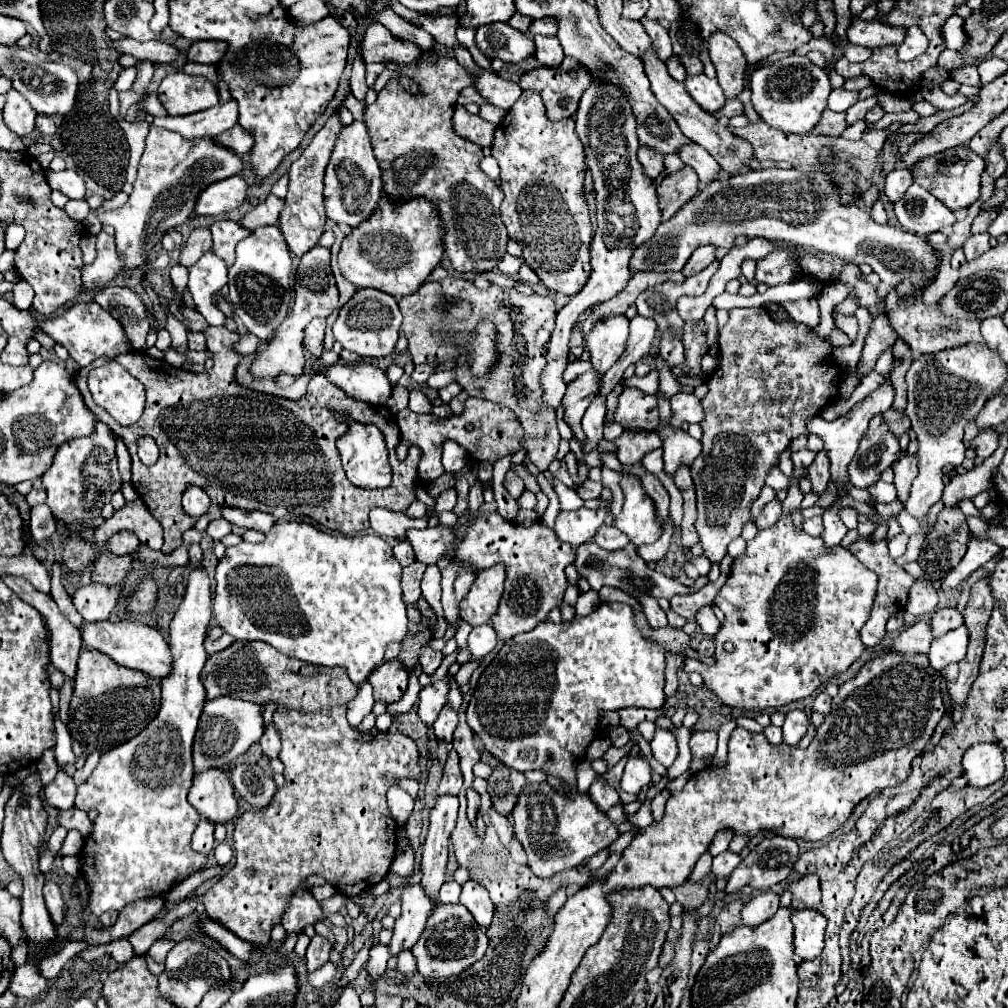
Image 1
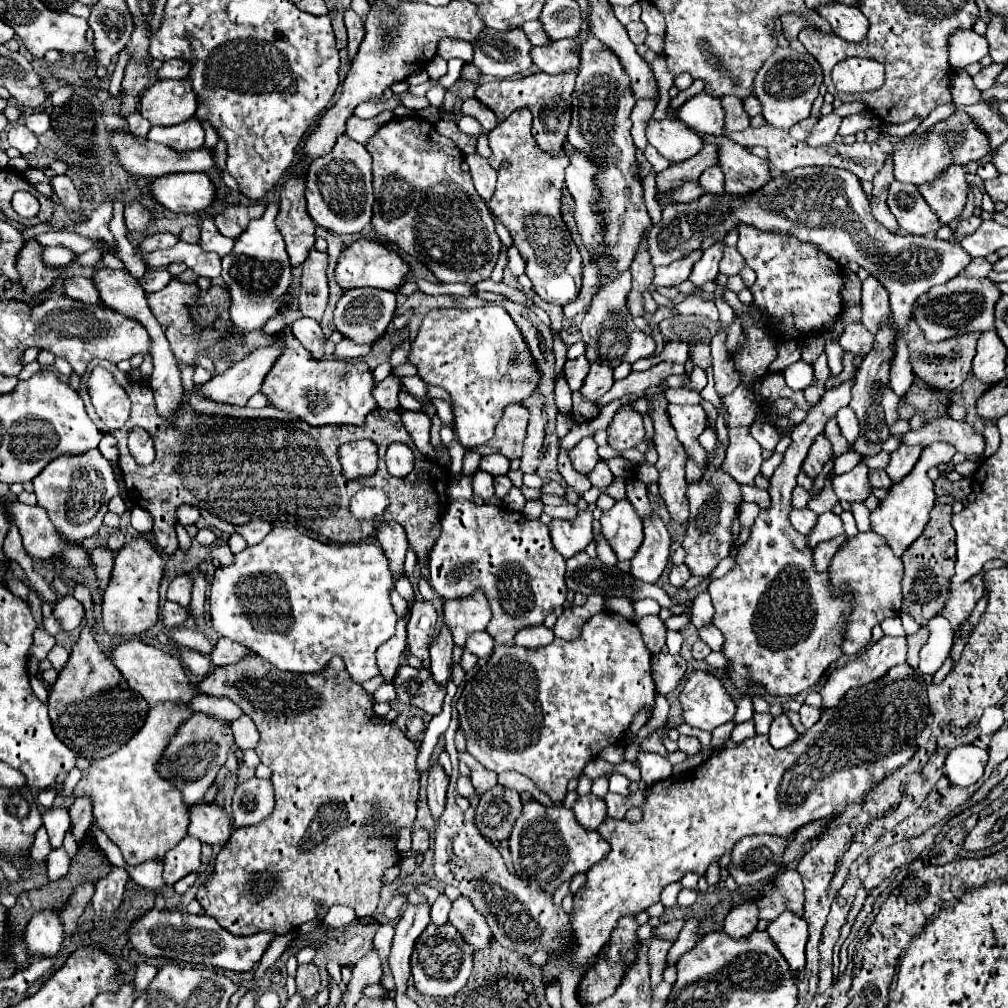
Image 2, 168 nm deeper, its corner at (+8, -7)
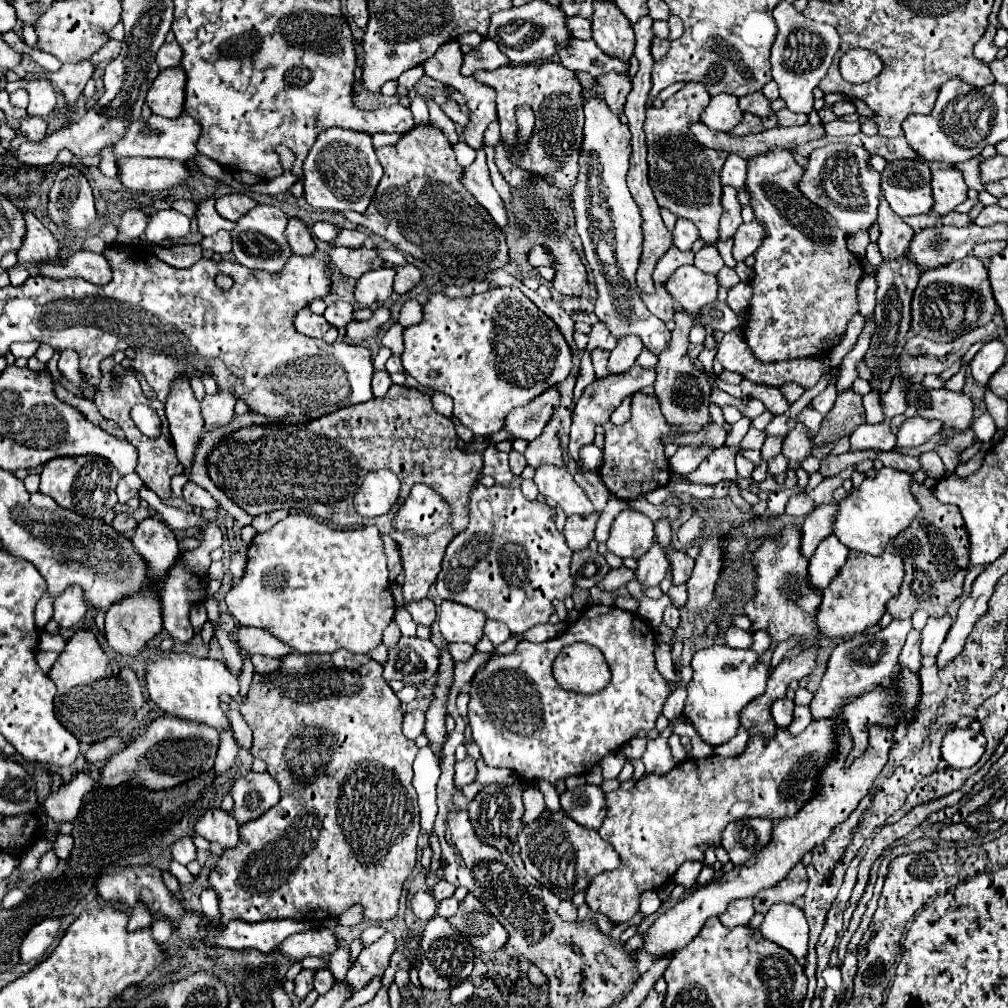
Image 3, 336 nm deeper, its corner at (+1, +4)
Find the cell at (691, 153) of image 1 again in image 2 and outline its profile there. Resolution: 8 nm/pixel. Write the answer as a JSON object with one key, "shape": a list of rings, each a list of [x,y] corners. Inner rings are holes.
{"shape":[[[709,167],[709,169],[705,169],[705,171],[701,173],[699,183],[701,183],[701,187],[703,187],[707,193],[721,195],[721,193],[723,193],[725,175],[721,173],[721,169],[719,169],[719,167]]]}

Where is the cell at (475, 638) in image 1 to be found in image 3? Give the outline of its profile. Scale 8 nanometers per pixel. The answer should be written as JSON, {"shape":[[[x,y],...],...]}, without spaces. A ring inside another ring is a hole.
{"shape":[[[486,620],[486,626],[484,626],[484,636],[490,638],[490,642],[494,646],[500,646],[504,644],[508,638],[510,638],[510,630],[506,624],[502,622],[496,622],[496,620]]]}

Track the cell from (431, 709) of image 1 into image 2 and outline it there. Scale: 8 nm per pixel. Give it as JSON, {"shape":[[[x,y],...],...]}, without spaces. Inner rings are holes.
{"shape":[[[413,717],[413,719],[407,719],[407,737],[411,739],[417,739],[425,729],[425,723],[421,717]]]}

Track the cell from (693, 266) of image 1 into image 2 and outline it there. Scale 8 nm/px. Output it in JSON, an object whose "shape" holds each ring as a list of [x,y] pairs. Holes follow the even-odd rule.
{"shape":[[[693,251],[691,255],[687,255],[685,259],[681,261],[675,261],[671,265],[665,265],[665,267],[655,267],[655,279],[653,279],[653,285],[665,285],[665,287],[675,287],[679,283],[683,283],[695,261],[701,257],[701,251]]]}

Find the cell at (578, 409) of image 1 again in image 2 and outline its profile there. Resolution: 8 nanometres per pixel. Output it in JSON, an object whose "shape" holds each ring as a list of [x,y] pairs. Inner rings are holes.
{"shape":[[[593,363],[591,371],[581,387],[583,397],[597,401],[601,395],[605,395],[613,385],[613,367],[605,367],[601,363]]]}

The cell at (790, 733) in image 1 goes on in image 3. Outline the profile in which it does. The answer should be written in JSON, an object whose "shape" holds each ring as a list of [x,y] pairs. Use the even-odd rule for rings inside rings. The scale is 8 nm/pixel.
{"shape":[[[780,698],[772,704],[772,718],[776,722],[776,726],[786,728],[792,724],[794,720],[794,702],[790,698]]]}

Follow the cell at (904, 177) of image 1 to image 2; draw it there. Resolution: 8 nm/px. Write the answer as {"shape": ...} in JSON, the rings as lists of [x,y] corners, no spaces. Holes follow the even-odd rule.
{"shape":[[[951,113],[947,119],[937,121],[923,133],[911,133],[909,137],[903,137],[899,143],[893,145],[891,157],[893,157],[893,173],[897,181],[921,185],[927,181],[937,179],[947,167],[967,163],[977,163],[989,153],[989,135],[969,119],[967,113]]]}

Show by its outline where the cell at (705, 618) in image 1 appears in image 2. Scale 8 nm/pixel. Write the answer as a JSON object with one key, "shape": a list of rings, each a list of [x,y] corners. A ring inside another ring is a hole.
{"shape":[[[713,625],[699,629],[699,637],[711,647],[711,651],[721,651],[721,647],[723,647],[723,643],[725,643],[721,631],[719,631],[717,627],[713,627]]]}

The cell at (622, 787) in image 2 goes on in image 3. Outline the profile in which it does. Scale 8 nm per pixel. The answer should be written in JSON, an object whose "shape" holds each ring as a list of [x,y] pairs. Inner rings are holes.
{"shape":[[[620,750],[604,756],[604,760],[600,762],[604,778],[608,778],[608,780],[610,780],[610,778],[618,778],[620,770],[624,768],[624,764],[626,764],[626,756],[624,756]]]}

